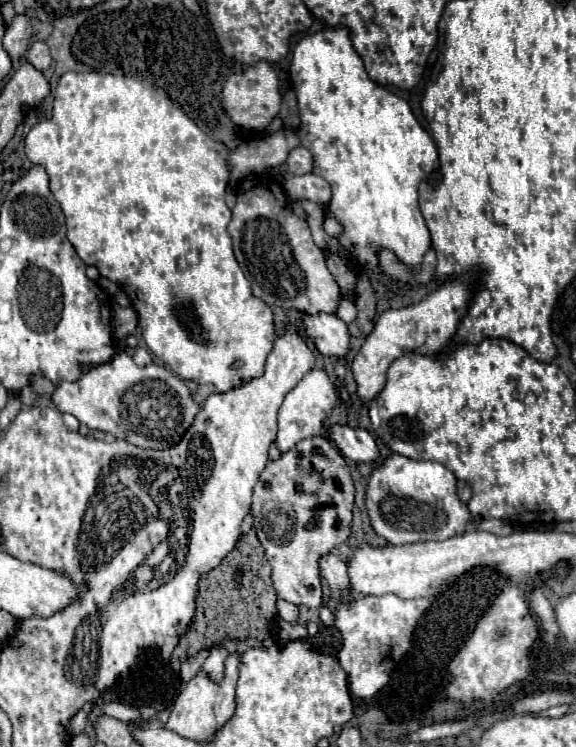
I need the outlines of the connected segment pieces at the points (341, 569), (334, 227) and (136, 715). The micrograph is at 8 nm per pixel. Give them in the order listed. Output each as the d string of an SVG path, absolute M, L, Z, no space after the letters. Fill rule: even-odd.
M328 553L328 555L322 555L318 559L318 567L320 567L320 575L328 581L330 593L334 595L334 599L338 599L340 595L348 595L350 593L348 571L346 571L346 563L342 559L338 559L336 555Z
M324 213L324 219L322 219L322 229L326 235L330 237L340 237L342 235L342 227L340 227L340 221L338 219L332 219L332 215Z
M96 699L94 705L100 707L108 717L114 717L114 719L120 719L120 721L138 721L138 723L144 723L140 711L134 709L134 707L128 707L128 705L116 703L116 701L104 701L104 699Z

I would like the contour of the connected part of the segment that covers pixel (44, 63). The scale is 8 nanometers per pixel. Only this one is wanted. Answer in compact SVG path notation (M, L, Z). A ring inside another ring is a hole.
M36 41L32 43L28 55L26 55L28 63L32 63L38 71L46 71L52 63L52 57L50 57L50 51L48 51L48 45L42 43L42 41Z

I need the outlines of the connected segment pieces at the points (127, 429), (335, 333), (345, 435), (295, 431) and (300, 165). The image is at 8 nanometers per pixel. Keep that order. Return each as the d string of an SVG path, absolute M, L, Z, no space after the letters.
M118 353L112 361L92 367L76 383L58 383L50 401L60 413L74 415L90 429L104 431L144 449L168 449L180 443L200 411L200 405L192 399L190 389L180 377L154 363L148 367L138 367L126 353Z
M302 315L302 333L308 337L322 355L334 355L342 359L350 351L348 325L336 315Z
M334 423L326 429L326 437L336 443L336 447L342 451L346 459L352 459L358 463L374 463L380 457L376 441L366 429L360 429L360 427L352 429L348 425Z
M312 369L308 371L302 381L284 397L284 403L278 411L278 435L276 435L276 447L280 453L290 451L298 441L314 435L322 435L324 419L332 413L336 405L336 393L334 393L334 383L328 377L326 371L322 369Z
M296 147L290 151L286 159L286 173L290 175L306 175L312 171L312 153L304 147Z

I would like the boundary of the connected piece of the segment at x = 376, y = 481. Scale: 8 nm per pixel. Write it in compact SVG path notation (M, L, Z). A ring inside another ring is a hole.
M392 453L382 463L376 463L366 485L366 511L372 529L388 543L418 543L418 541L444 541L460 535L468 529L470 511L456 493L456 477L444 465L436 461L416 461L398 453Z

